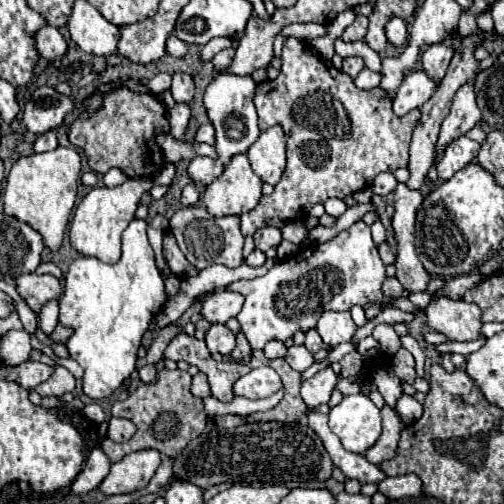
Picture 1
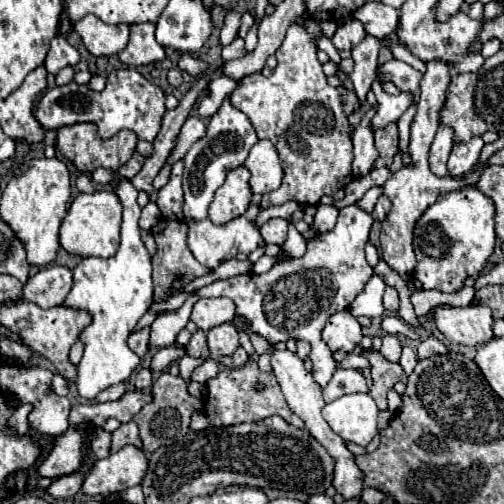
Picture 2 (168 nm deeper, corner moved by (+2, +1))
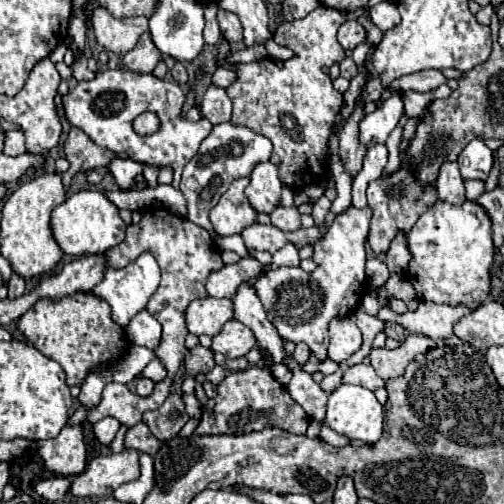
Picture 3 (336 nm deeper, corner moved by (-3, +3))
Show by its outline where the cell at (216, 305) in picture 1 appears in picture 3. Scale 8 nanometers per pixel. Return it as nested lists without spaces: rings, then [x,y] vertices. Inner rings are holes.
[[[208,296],[202,300],[194,300],[186,308],[184,316],[186,316],[188,330],[192,334],[214,336],[234,316],[234,302],[230,298],[210,298]]]

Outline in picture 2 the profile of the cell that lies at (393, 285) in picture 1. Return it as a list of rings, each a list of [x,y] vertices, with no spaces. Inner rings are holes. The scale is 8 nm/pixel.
[[[387,288],[385,290],[385,294],[383,294],[383,306],[389,312],[397,312],[397,308],[399,308],[399,296],[397,296],[395,288]]]

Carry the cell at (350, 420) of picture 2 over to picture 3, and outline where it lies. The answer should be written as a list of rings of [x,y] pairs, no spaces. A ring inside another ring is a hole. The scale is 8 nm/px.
[[[342,384],[328,398],[326,424],[338,434],[348,436],[350,440],[362,440],[368,444],[378,442],[382,436],[382,422],[384,422],[384,406],[376,400],[372,390],[366,390],[362,386]]]

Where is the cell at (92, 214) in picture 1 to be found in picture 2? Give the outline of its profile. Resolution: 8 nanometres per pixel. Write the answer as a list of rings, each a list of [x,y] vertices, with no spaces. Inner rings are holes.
[[[113,190],[79,194],[67,208],[67,216],[61,222],[59,242],[61,248],[73,256],[111,258],[119,246],[119,228],[121,228],[121,202]]]

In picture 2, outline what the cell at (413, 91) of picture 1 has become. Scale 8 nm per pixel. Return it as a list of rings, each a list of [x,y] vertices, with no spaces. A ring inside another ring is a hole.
[[[373,86],[375,98],[377,98],[377,112],[369,122],[371,130],[379,130],[385,128],[391,122],[397,122],[401,118],[401,114],[411,106],[413,96],[407,92],[401,92],[397,96],[383,92],[381,86]]]

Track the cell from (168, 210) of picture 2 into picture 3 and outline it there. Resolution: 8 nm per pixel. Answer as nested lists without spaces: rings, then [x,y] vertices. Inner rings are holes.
[[[116,68],[100,72],[90,82],[78,82],[68,94],[60,96],[60,106],[64,110],[66,120],[84,130],[90,140],[102,148],[114,152],[126,152],[132,160],[152,166],[172,166],[174,182],[172,186],[180,186],[180,174],[184,166],[190,162],[194,152],[198,152],[202,140],[210,134],[212,124],[192,124],[180,118],[180,110],[184,104],[184,92],[176,82],[160,80],[154,74],[140,74],[128,68]],[[142,112],[154,112],[160,118],[160,130],[150,136],[138,136],[132,130],[132,122]]]

